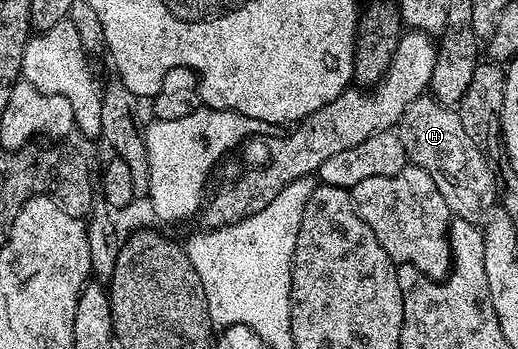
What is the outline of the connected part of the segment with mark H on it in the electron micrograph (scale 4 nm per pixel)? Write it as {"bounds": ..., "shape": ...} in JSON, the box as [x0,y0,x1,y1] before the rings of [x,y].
{"bounds":[396,93,496,223],"shape":[[[429,93],[422,95],[404,109],[396,132],[403,142],[407,160],[431,175],[457,218],[478,223],[495,210],[496,184],[490,162],[483,157],[481,149],[471,141],[468,133],[464,133],[464,121],[460,121],[453,106],[437,103]]]}

